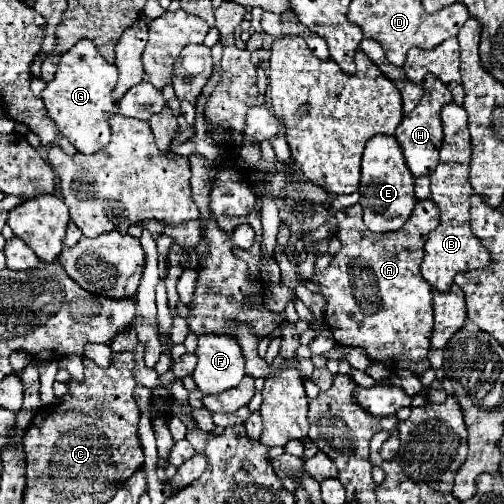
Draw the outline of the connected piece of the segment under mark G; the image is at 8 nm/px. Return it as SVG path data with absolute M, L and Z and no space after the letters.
M83 38L69 52L59 56L55 78L43 90L43 102L47 114L55 120L57 130L63 136L67 136L71 144L83 154L93 154L101 150L111 138L109 118L113 116L115 110L111 94L115 90L117 78L119 78L117 66L109 64L99 54L97 46L93 46L93 42Z

